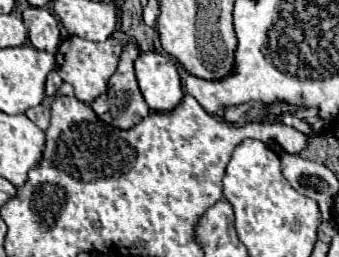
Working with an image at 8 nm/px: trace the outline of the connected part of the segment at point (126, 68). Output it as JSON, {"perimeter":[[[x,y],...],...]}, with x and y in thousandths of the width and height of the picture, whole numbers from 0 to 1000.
{"perimeter":[[[378,167],[366,183],[342,284],[319,323],[324,346],[265,409],[295,471],[336,486],[342,502],[389,502],[442,440],[401,323],[395,292],[401,222],[407,198],[395,167]]]}

